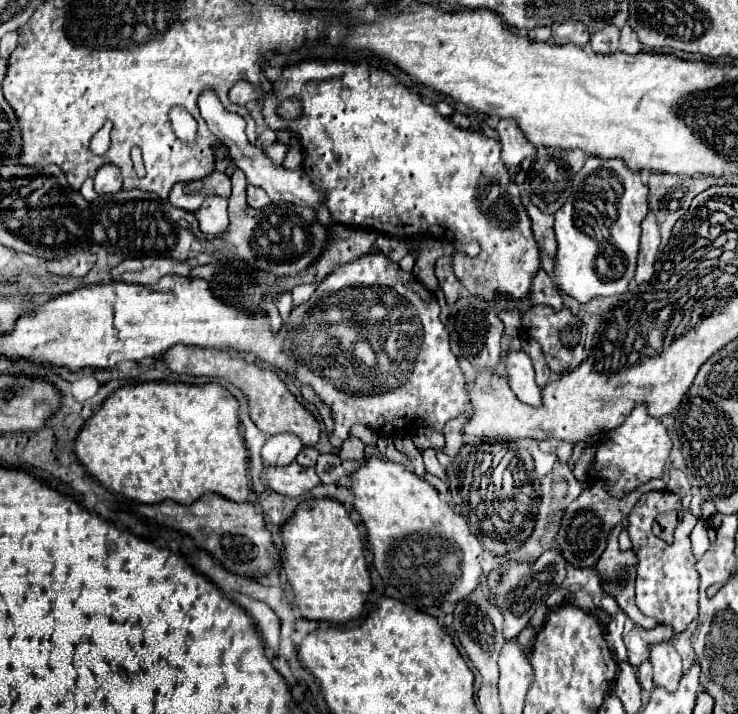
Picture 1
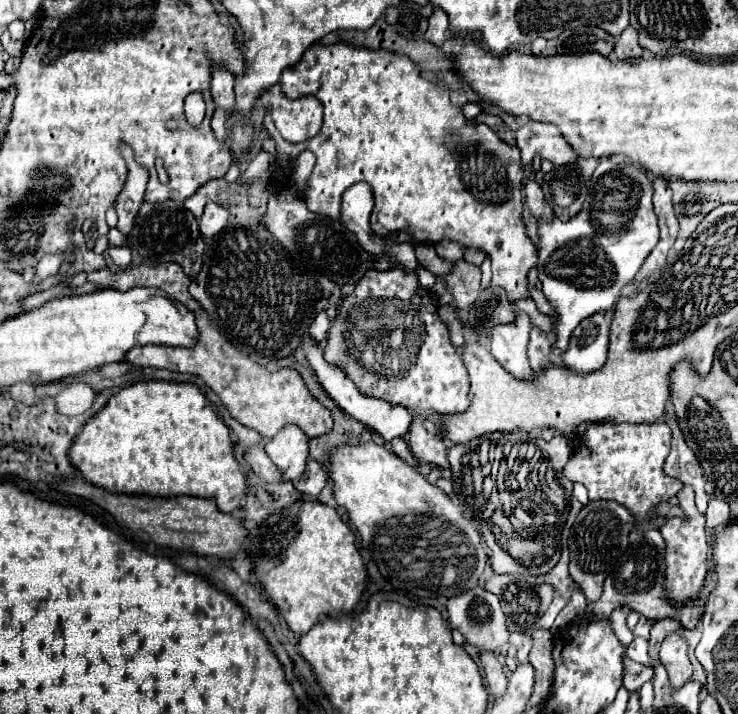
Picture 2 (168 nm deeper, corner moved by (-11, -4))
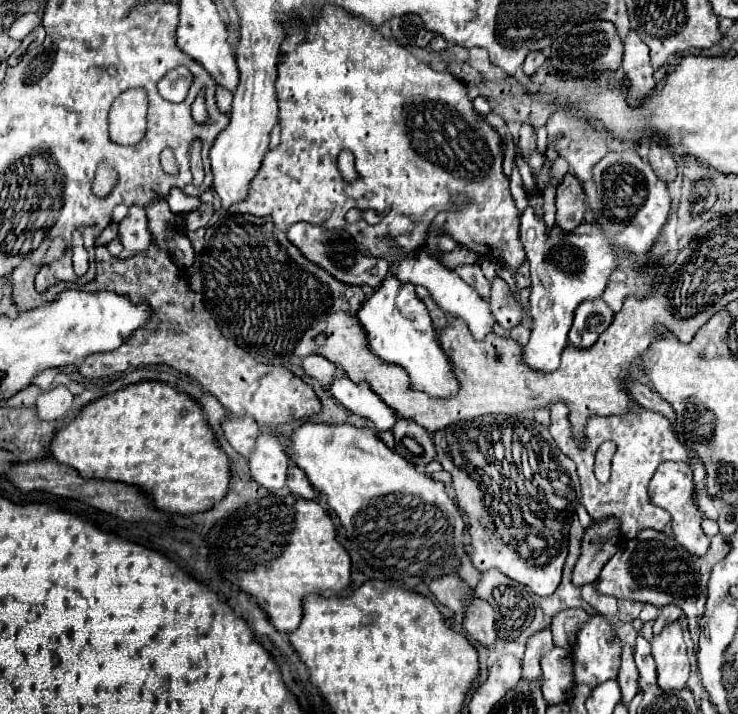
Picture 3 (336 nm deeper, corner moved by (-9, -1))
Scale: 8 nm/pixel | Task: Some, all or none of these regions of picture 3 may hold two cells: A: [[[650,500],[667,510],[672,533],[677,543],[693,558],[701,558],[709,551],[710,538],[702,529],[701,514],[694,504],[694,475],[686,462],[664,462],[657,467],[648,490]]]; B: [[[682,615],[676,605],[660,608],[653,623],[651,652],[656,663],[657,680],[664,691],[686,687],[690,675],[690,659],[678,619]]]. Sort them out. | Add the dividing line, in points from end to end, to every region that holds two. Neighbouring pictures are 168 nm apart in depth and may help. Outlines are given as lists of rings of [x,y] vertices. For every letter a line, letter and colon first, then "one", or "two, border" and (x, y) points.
A: one
B: two, border (677, 621), (675, 620), (667, 624), (653, 636)

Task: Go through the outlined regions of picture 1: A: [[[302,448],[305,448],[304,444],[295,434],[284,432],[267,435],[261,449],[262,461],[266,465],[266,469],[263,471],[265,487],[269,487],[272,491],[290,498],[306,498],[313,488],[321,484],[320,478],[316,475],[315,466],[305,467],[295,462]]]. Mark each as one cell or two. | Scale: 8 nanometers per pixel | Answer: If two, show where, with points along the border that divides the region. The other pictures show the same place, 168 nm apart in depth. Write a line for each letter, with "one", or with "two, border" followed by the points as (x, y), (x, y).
A: two, border (294, 462), (292, 461), (282, 466), (266, 467)

